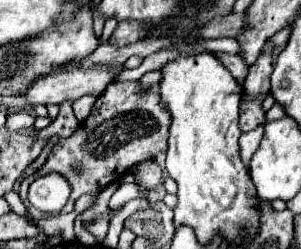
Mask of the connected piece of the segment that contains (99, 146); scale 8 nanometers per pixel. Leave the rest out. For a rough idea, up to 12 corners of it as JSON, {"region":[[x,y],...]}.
{"region":[[109,84],[87,120],[53,146],[51,170],[73,186],[61,211],[165,152],[169,114],[157,86]]}

